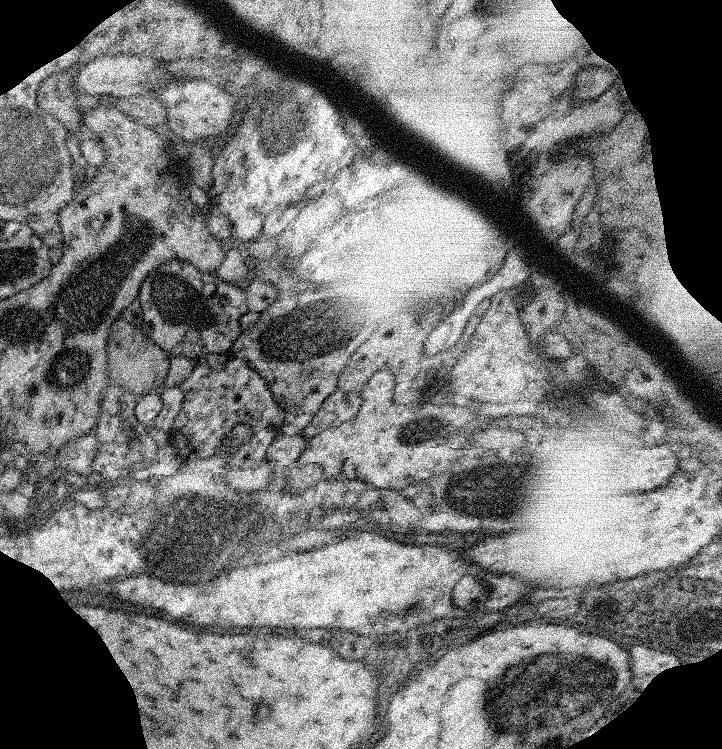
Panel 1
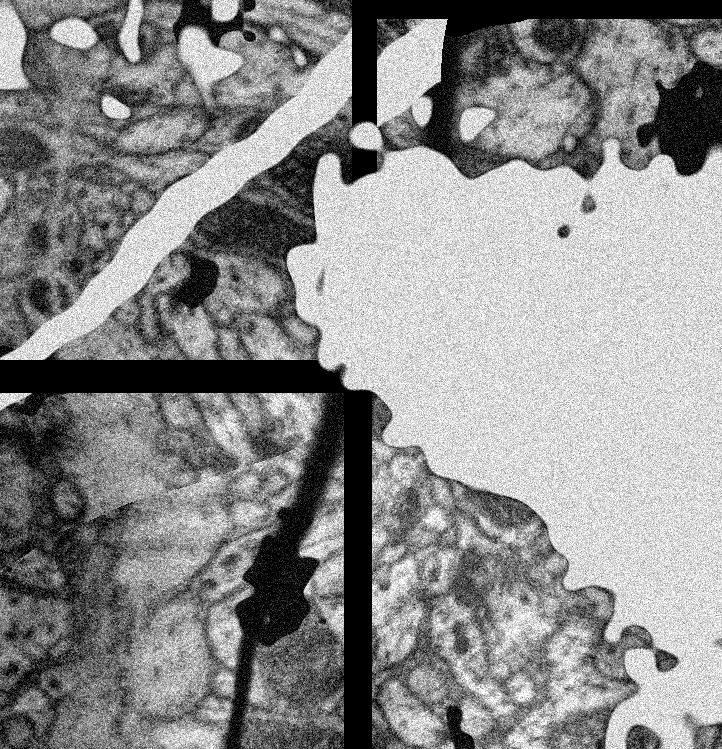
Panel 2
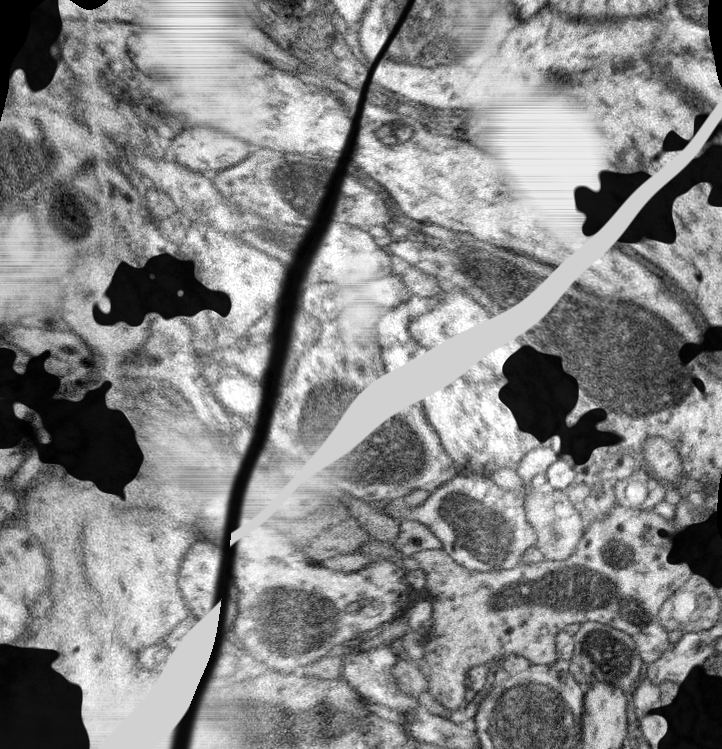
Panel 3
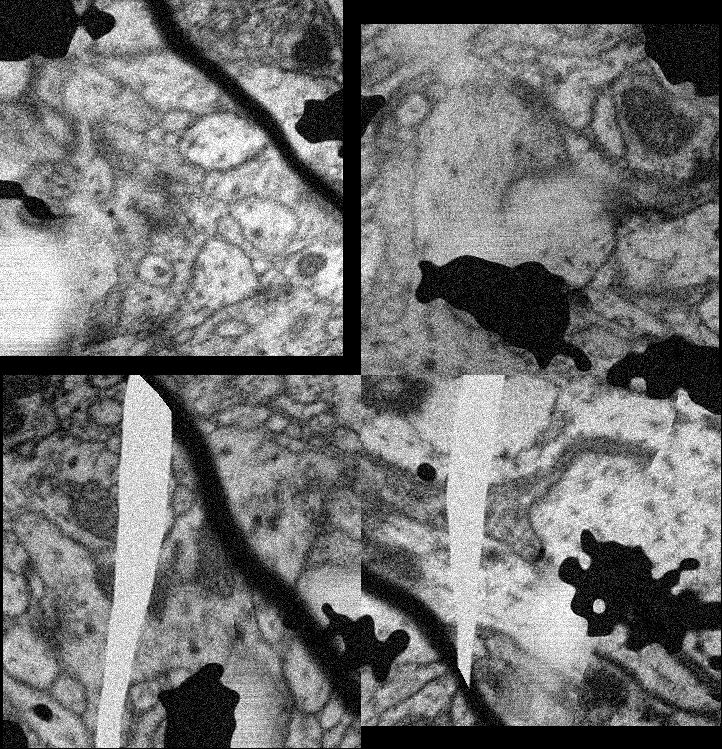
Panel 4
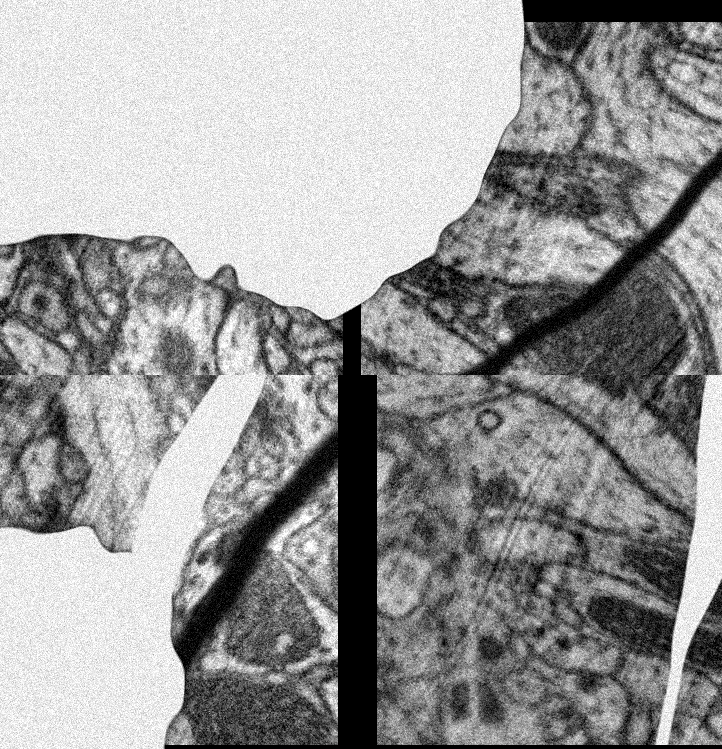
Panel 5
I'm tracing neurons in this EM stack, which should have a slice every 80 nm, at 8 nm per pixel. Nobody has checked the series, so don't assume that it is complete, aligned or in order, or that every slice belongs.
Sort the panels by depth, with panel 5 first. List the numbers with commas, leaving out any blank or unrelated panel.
5, 2, 3, 1, 4

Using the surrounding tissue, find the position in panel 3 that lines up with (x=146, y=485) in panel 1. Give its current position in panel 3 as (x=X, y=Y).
(x=634, y=443)

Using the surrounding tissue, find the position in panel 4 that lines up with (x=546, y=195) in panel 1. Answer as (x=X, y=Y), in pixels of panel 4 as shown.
(x=378, y=75)

